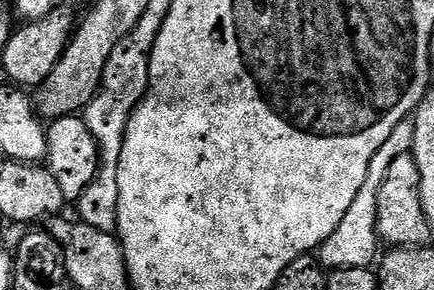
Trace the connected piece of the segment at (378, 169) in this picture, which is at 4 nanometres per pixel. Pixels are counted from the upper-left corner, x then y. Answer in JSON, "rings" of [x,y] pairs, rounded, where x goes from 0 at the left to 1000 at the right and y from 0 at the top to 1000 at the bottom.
{"rings":[[[938,403],[926,410],[926,424],[917,424],[917,438],[908,438],[908,452],[899,452],[889,493],[880,493],[880,507],[871,507],[862,548],[853,548],[843,617],[834,628],[834,645],[825,655],[825,672],[816,683],[806,728],[797,728],[788,769],[779,769],[779,797],[770,797],[770,810],[760,810],[760,824],[751,824],[751,838],[737,845],[733,897],[749,931],[804,928],[806,921],[846,928],[859,910],[857,897],[862,897],[859,903],[869,897],[866,855],[878,855],[880,845],[876,821],[866,810],[871,659],[880,645],[880,617],[889,617],[889,590],[899,590],[899,572],[908,566],[908,548],[917,548],[917,534],[947,528],[952,493],[954,414],[949,403]]]}

